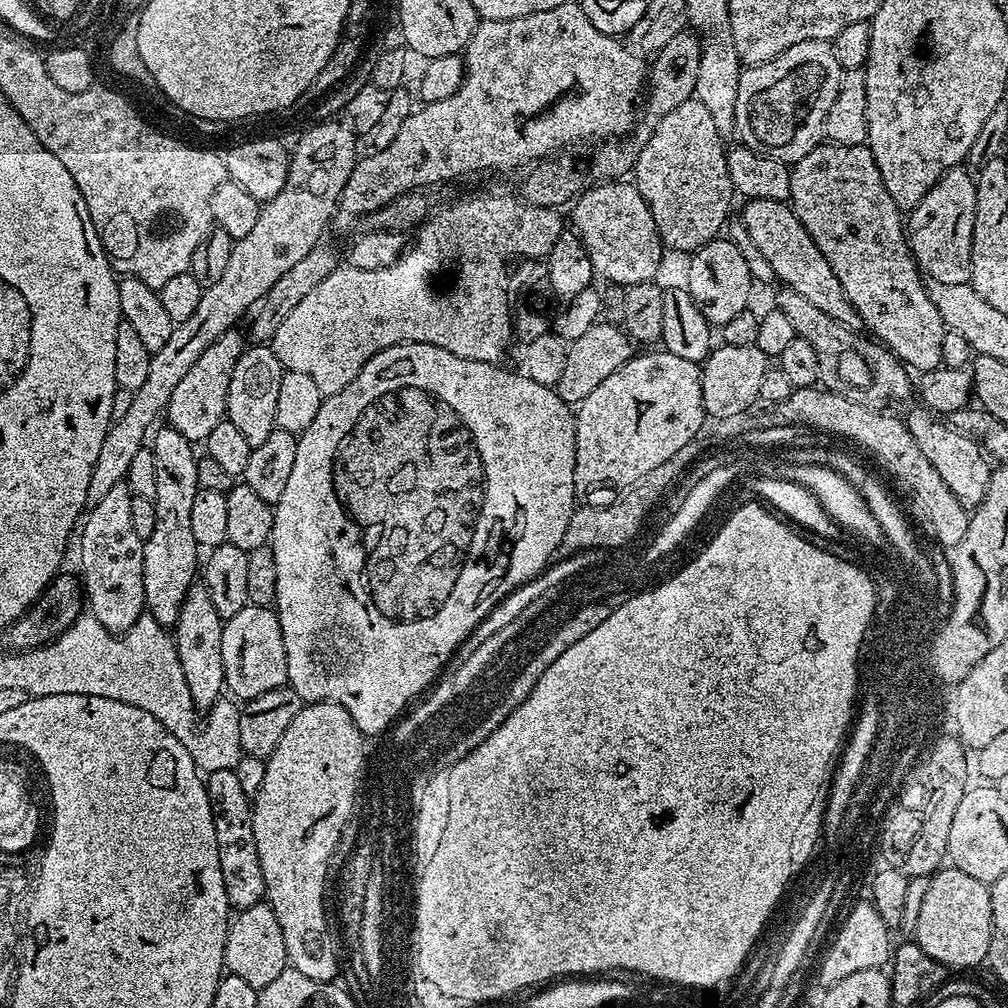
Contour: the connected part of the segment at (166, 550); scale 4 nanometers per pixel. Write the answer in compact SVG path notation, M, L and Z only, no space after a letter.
M171 426L157 427L154 432L156 441L150 444L154 454L154 466L156 468L156 489L154 490L154 530L150 538L144 541L144 557L142 558L142 578L144 579L144 603L147 613L155 618L158 623L165 626L175 625L180 616L180 607L191 590L198 576L198 564L196 568L196 552L198 545L194 538L191 519L194 507L194 494L198 494L200 483L198 482L198 452L195 452L193 441L187 440L178 430Z

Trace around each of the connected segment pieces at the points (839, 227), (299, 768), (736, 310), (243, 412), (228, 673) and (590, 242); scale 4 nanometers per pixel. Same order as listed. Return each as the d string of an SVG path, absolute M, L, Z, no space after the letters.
M821 142L814 150L810 150L810 154L806 154L806 158L802 158L798 163L791 165L788 200L794 210L794 214L802 222L802 226L806 226L810 238L814 238L818 250L822 250L822 254L826 254L826 262L830 262L830 270L834 270L834 274L838 274L838 282L842 282L844 296L852 303L854 310L858 310L861 325L865 329L869 328L867 331L879 343L883 344L888 351L895 354L896 359L909 369L922 373L932 372L934 369L941 367L942 342L946 331L942 322L942 314L938 314L938 306L934 306L934 302L930 302L930 294L926 294L924 276L916 260L912 257L912 249L908 246L905 217L902 215L901 208L894 202L894 198L890 198L890 190L886 190L886 182L882 182L882 174L878 174L878 166L874 162L874 154L871 150L862 144L858 146L842 146L831 142Z
M325 702L323 704L305 703L303 710L290 722L286 734L282 734L282 742L273 750L272 755L264 760L266 766L266 778L262 778L262 786L254 798L252 806L252 825L254 826L254 842L258 842L258 858L262 866L262 878L264 879L264 890L266 893L267 903L271 904L274 914L278 918L278 924L282 926L282 936L286 938L286 954L288 963L291 967L296 968L306 978L332 982L337 979L336 975L340 972L340 956L336 953L336 944L332 941L332 936L328 933L328 908L324 905L324 887L328 884L328 863L332 860L332 855L336 852L336 847L340 844L340 835L344 832L344 827L348 824L348 819L352 816L352 811L356 808L356 791L361 791L362 777L366 756L364 756L364 743L366 737L364 733L358 730L354 718L341 706Z
M715 238L692 252L690 259L686 287L698 310L702 310L702 318L706 318L709 324L722 326L749 307L754 281L741 251L732 240Z
M252 344L245 347L234 366L234 374L230 374L230 394L226 394L226 418L234 422L234 427L243 434L246 442L250 442L253 449L265 442L271 432L277 429L274 410L278 402L278 386L282 386L285 371L271 347Z
M247 603L242 610L238 610L238 614L225 619L222 666L227 691L233 692L231 695L240 702L253 700L258 698L258 694L266 694L266 690L278 690L288 684L282 626L272 608Z
M596 182L576 200L572 224L590 254L593 273L609 284L637 284L656 280L660 259L666 254L651 208L632 182Z

